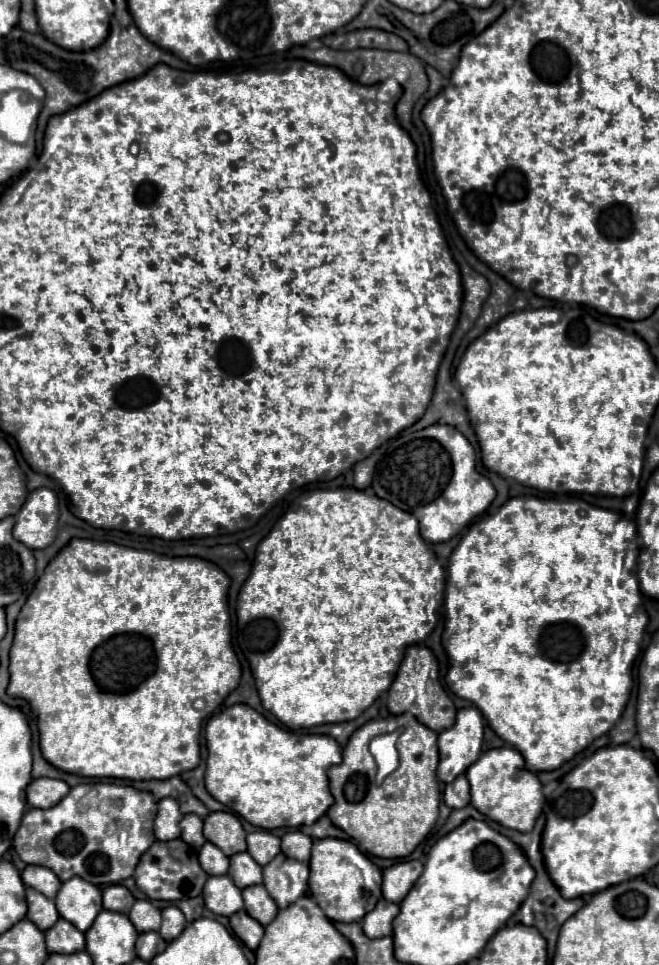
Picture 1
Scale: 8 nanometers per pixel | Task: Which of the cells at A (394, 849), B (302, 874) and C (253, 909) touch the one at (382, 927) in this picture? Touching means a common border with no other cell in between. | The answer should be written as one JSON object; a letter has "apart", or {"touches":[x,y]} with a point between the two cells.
{"A":"apart","B":"apart","C":"apart"}

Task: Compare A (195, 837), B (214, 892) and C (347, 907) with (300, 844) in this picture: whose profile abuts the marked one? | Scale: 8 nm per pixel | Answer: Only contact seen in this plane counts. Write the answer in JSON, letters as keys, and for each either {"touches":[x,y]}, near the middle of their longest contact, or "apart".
{"A":"apart","B":"apart","C":{"touches":[311,850]}}

